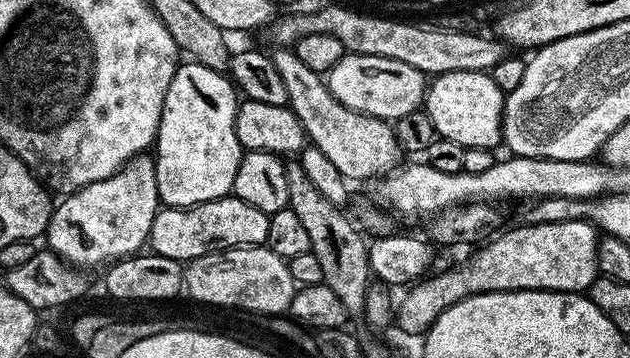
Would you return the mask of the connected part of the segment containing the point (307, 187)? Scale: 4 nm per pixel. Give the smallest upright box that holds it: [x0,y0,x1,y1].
[286,161,371,320]

